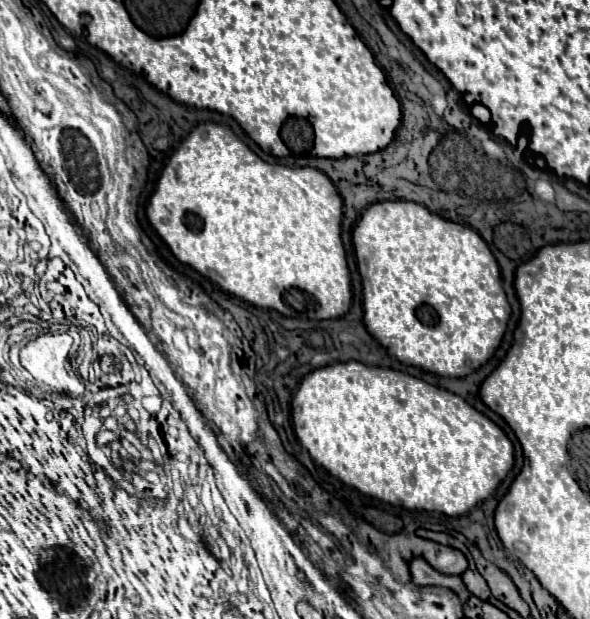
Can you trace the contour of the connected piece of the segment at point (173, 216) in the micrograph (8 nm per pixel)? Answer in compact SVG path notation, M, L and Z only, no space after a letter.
M214 122L198 124L190 132L190 136L180 144L180 148L172 154L170 162L166 164L146 212L148 212L150 224L156 228L156 232L162 236L162 240L168 244L168 248L180 262L192 266L194 270L198 270L200 274L216 282L220 288L234 294L236 298L242 298L258 308L272 308L272 310L278 310L282 316L300 318L300 320L306 320L306 318L308 320L332 320L332 318L344 316L350 310L352 286L350 286L350 272L346 264L346 252L344 252L344 244L340 238L342 198L338 190L334 188L334 184L330 182L330 178L316 168L288 168L280 164L268 164L260 160L244 142L240 142L228 126L214 124Z

